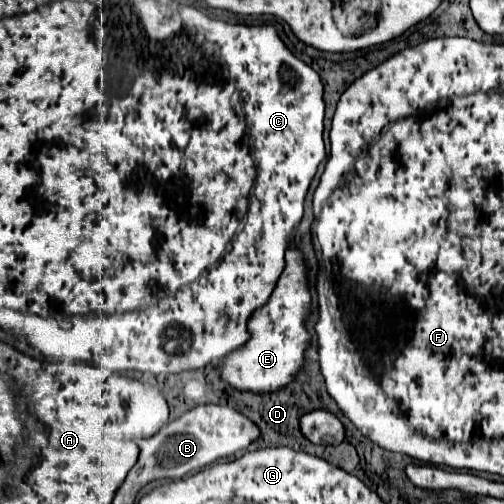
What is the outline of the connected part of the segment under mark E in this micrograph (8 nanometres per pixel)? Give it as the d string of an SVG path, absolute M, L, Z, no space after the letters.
M289 248L285 258L287 258L285 272L279 278L269 298L269 304L253 312L253 316L249 318L251 340L241 350L235 350L219 364L221 378L237 390L273 392L289 384L293 380L293 374L303 364L303 354L309 342L309 332L303 328L303 318L309 312L311 296L305 280L303 254L297 248Z

